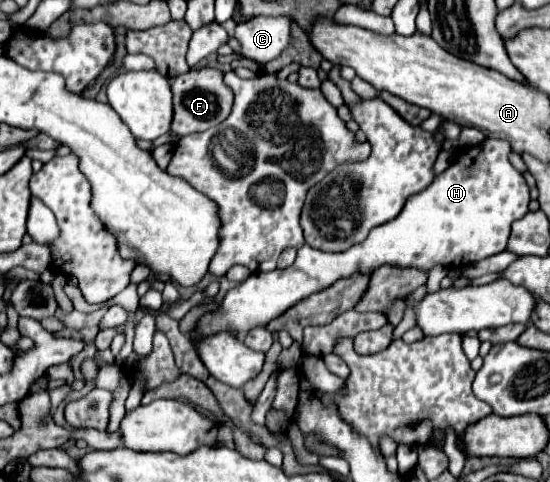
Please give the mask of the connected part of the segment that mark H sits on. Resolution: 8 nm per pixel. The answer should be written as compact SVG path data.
M486 138L482 144L462 150L462 156L458 156L446 172L438 174L426 190L412 194L402 212L394 220L374 228L362 244L356 244L340 254L322 252L304 244L290 268L250 274L240 286L228 290L220 310L204 314L196 330L190 332L190 338L222 330L248 334L252 328L266 326L272 318L280 316L296 302L332 286L336 280L346 278L356 270L372 272L384 264L430 270L436 262L446 268L458 268L506 250L510 226L516 218L522 218L528 212L530 202L528 184L510 164L508 154L510 144L500 138Z

